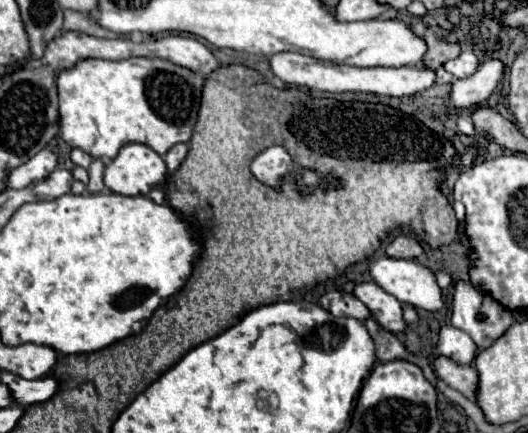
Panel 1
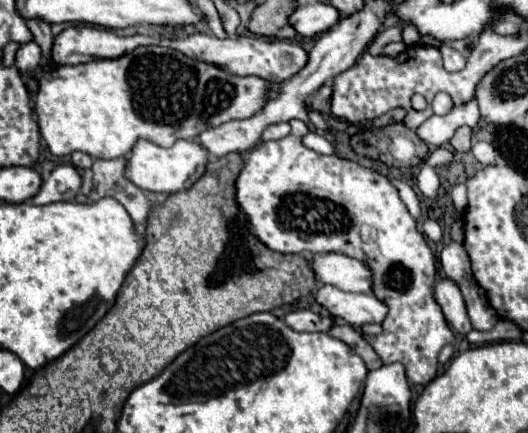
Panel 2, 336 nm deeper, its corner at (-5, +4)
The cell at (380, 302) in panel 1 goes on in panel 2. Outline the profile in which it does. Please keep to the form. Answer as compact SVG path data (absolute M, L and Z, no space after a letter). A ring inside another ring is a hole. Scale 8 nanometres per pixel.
M320 286L316 290L316 300L334 318L344 318L352 326L364 326L372 322L380 324L388 314L388 306L374 294L354 294L334 286Z

